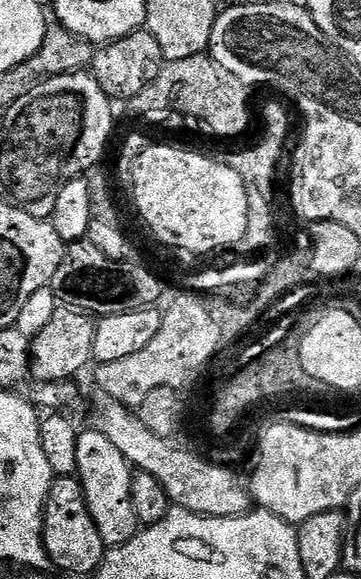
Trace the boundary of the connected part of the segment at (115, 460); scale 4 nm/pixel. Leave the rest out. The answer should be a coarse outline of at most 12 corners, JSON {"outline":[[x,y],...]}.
{"outline":[[99,428],[81,432],[76,473],[105,546],[141,528],[133,468]]}

